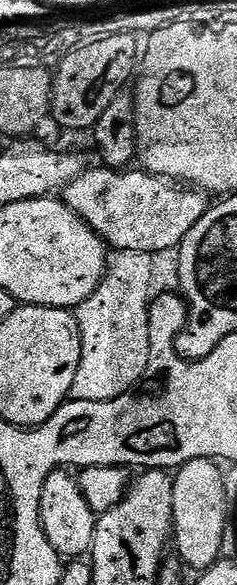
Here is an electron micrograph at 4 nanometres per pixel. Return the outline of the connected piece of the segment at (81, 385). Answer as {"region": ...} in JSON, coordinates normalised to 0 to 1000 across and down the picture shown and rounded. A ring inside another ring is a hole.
{"region":[[[485,429],[456,441],[451,463],[409,494],[371,511],[312,526],[308,537],[342,569],[342,624],[325,624],[325,644],[308,644],[300,682],[325,685],[443,687],[553,668],[603,648],[629,619],[629,532],[637,482],[646,480],[641,438],[574,429]]]}

